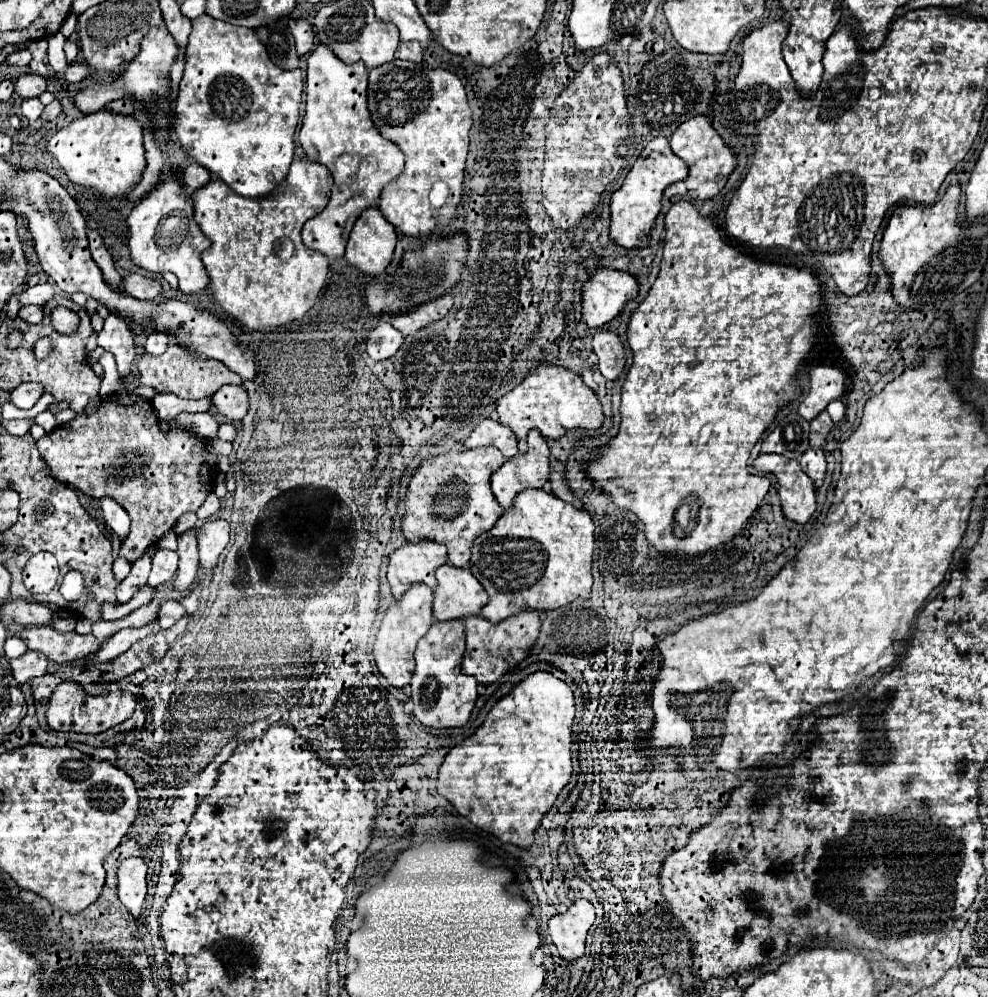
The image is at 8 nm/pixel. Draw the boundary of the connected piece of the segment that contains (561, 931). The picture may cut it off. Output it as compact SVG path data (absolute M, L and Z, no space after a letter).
M576 899L566 913L554 915L548 921L552 943L562 959L576 961L584 955L584 939L594 917L594 905L588 899Z

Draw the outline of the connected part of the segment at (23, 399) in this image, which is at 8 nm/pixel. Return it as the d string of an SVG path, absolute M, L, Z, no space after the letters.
M22 383L10 393L8 401L20 409L32 409L38 403L38 399L44 395L44 391L46 389L40 383Z

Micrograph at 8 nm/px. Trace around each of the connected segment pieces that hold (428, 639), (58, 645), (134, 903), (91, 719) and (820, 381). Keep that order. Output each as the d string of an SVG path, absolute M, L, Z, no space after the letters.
M434 621L424 639L416 647L416 671L412 677L412 703L416 719L434 729L444 727L464 727L470 719L470 713L476 705L478 681L470 675L464 675L462 669L464 655L464 621Z
M50 625L24 627L20 633L20 639L28 645L28 649L44 653L54 663L86 659L100 649L100 643L96 641L94 635L78 635L76 631L58 633Z
M142 857L124 859L118 867L118 897L138 917L146 897L146 863Z
M64 681L50 695L48 709L46 709L46 721L52 731L74 731L74 733L96 735L130 719L134 709L136 709L136 697L130 691L116 689L116 691L100 693L100 695L90 695L78 683Z
M814 367L810 371L810 393L798 405L798 413L812 421L818 413L822 413L830 401L840 399L846 389L846 377L838 367Z

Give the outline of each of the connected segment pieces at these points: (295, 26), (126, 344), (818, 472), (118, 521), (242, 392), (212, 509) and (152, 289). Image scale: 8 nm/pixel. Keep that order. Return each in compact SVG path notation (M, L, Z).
M290 19L288 29L296 39L298 55L310 53L312 47L314 47L314 29L312 29L312 25L308 21L304 21L304 19Z
M110 311L110 315L104 319L104 327L98 333L98 345L116 357L118 373L122 377L128 377L132 361L136 357L136 349L134 349L132 331L118 313Z
M810 447L802 457L800 457L800 467L802 471L812 479L812 481L822 481L826 473L826 457L820 447Z
M104 497L100 501L100 507L104 513L104 523L114 531L118 539L126 539L130 532L130 517L126 515L126 511L110 497Z
M224 385L214 393L212 403L216 411L228 421L240 421L248 413L248 393L244 385Z
M210 493L210 495L206 497L206 501L204 501L204 505L196 511L196 517L202 519L202 521L206 521L206 519L210 519L212 515L216 515L218 509L220 509L220 499L218 499L214 493Z
M132 273L124 277L124 291L126 295L136 299L156 299L162 291L162 285L158 279L148 279L138 273Z

